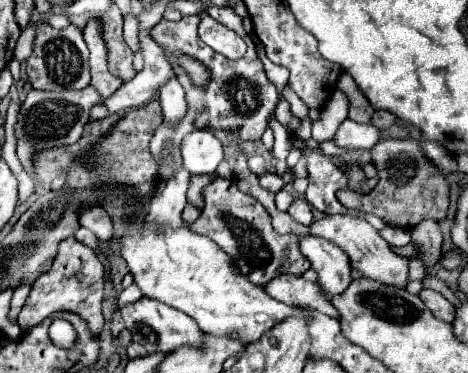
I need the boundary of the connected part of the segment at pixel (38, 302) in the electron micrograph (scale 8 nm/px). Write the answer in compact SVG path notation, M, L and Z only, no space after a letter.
M73 236L63 240L59 244L59 252L53 260L51 270L35 280L33 290L27 298L27 304L23 306L23 310L19 314L21 330L25 332L27 328L41 324L53 312L73 312L87 322L91 336L99 336L103 330L103 324L105 324L103 312L101 312L103 286L105 286L105 266L99 260L99 254L95 250L91 250L89 246L77 242Z

